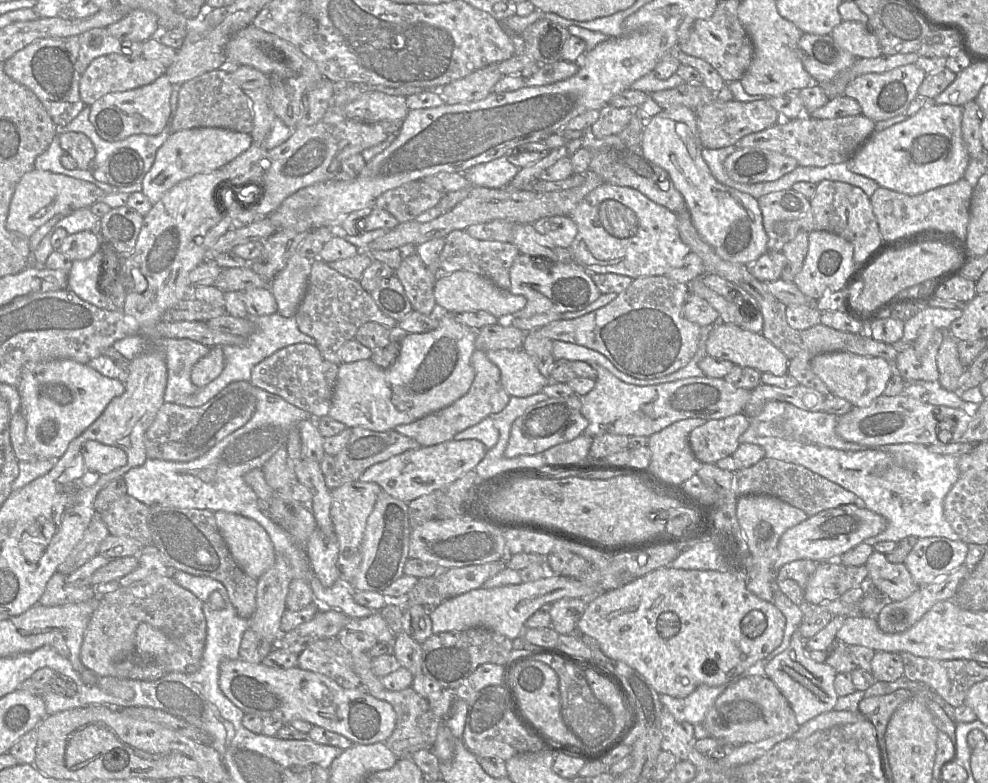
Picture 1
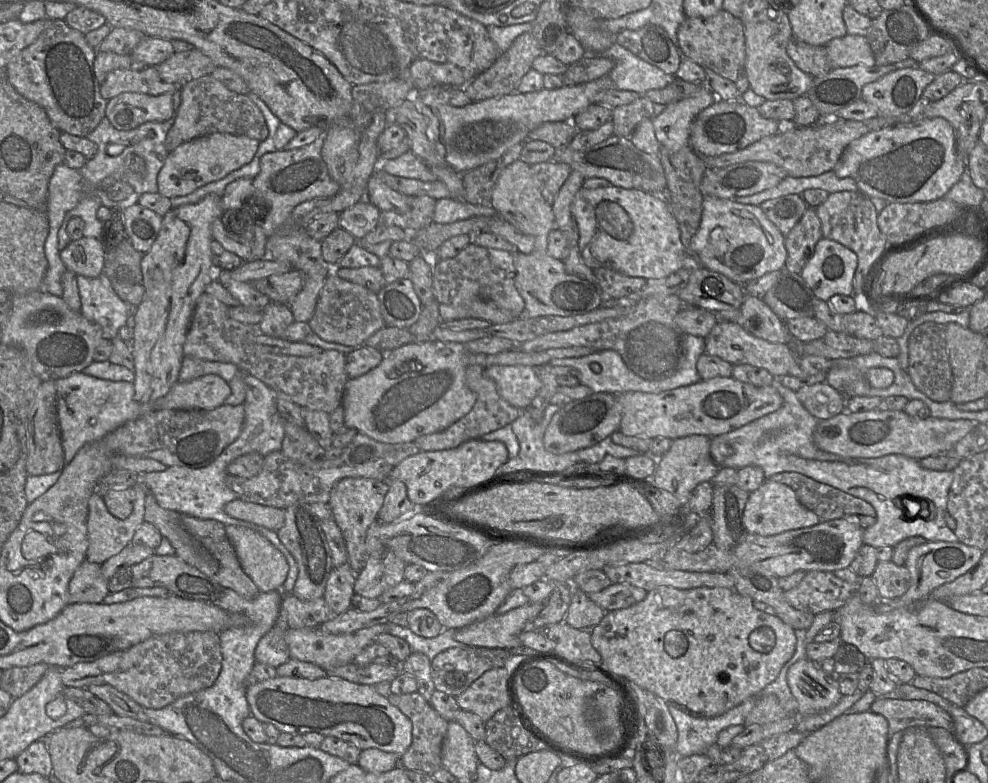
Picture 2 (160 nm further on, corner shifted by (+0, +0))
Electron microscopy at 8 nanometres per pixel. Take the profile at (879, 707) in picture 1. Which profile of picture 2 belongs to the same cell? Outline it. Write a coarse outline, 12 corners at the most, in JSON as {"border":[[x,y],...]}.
{"border":[[877,698],[889,737],[910,727],[954,734],[951,716],[929,701]]}

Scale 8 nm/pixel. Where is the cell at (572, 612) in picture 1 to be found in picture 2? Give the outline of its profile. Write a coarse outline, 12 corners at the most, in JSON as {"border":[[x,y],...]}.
{"border":[[575,589],[564,622],[592,629],[606,611]]}

